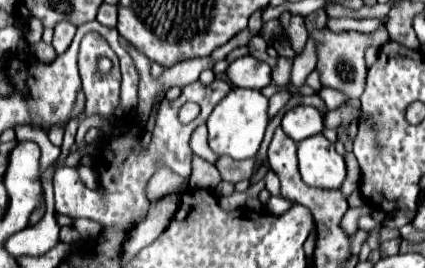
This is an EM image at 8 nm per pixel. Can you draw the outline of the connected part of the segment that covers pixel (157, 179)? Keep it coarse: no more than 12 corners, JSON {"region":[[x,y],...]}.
{"region":[[164,163],[148,181],[148,195],[158,201],[180,193],[188,179],[176,175]]}

